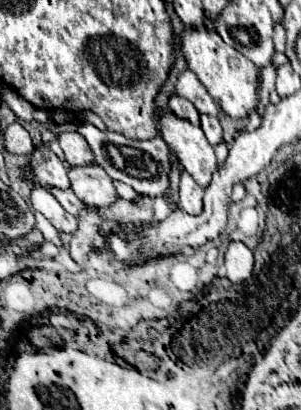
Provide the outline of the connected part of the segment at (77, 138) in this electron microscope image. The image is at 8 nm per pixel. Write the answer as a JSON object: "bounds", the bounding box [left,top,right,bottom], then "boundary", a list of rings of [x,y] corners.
{"bounds":[59,131,93,165],"boundary":[[[65,131],[59,135],[59,145],[65,153],[65,159],[69,165],[89,165],[93,161],[93,153],[85,141],[83,135],[77,131]]]}

